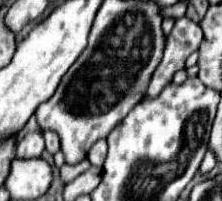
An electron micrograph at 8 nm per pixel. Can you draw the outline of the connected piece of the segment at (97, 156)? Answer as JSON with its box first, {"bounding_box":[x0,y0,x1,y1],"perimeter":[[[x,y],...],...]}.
{"bounding_box":[87,139,107,167],"perimeter":[[[99,139],[99,141],[91,147],[91,151],[87,153],[87,159],[91,161],[91,165],[103,167],[105,155],[107,155],[107,141],[105,141],[105,139]]]}

